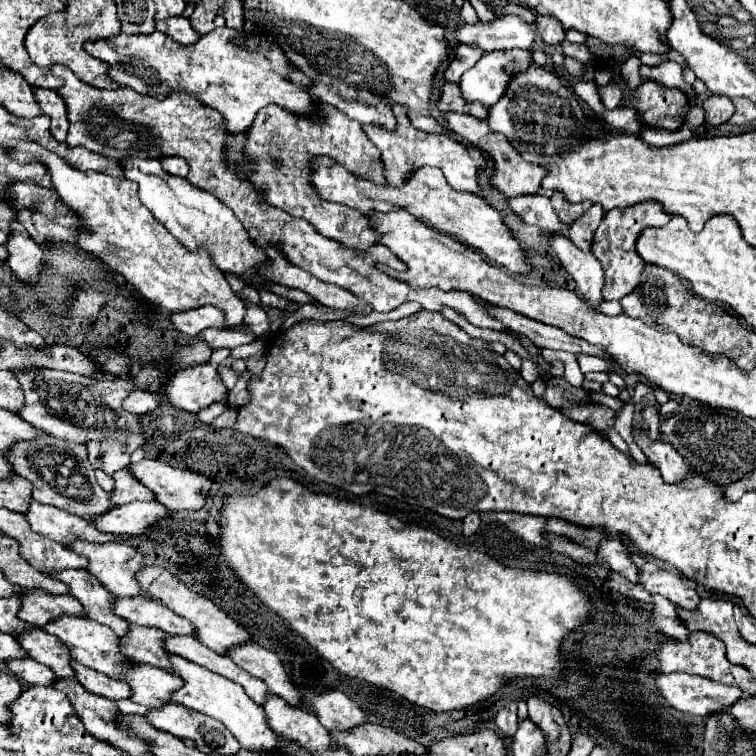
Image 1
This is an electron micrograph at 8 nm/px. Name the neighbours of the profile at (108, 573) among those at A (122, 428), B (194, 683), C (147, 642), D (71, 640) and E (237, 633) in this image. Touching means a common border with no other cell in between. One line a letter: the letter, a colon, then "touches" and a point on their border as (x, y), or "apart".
A: apart
B: apart
C: apart
D: apart
E: touches (137, 581)

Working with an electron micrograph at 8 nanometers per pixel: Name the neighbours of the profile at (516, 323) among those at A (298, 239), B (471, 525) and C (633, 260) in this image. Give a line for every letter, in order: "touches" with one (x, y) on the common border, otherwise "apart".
A: touches (493, 318)
B: apart
C: apart

